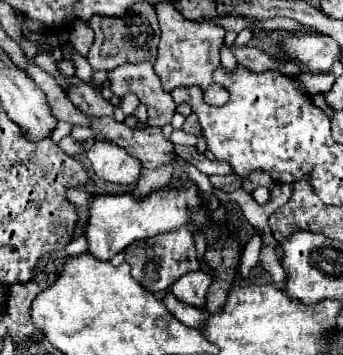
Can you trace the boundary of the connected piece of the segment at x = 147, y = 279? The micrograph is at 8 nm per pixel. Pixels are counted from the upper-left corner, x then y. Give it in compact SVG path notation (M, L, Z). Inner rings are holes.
M186 226L178 228L176 232L158 234L154 238L144 240L144 242L130 244L120 254L120 260L126 260L132 266L132 278L152 294L166 292L168 288L172 288L176 278L184 276L186 272L200 270L200 262L196 258L196 248L194 248L194 238L192 238L192 232Z

